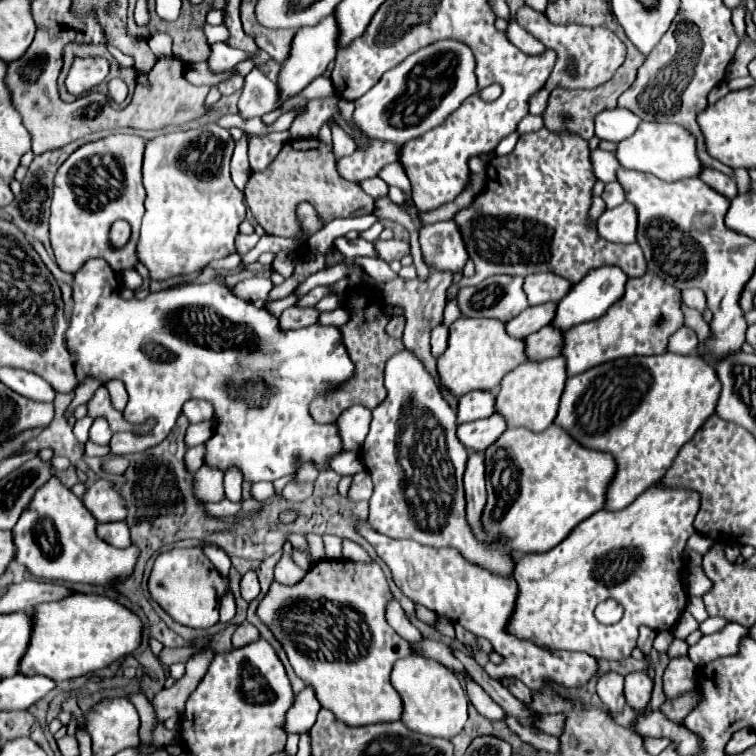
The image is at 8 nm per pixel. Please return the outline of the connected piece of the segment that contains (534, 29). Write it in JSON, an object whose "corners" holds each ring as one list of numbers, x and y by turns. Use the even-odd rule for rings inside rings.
{"corners":[[526,4,518,8,516,18,520,26,526,28,532,36,536,36,546,48,554,48,558,52,556,66,546,82,546,90,554,90,556,86,570,88,570,90,572,88,596,88,604,84,606,80,610,80,612,74,618,70,618,66,624,62,626,48,622,40,608,28,602,28,602,26,592,28,592,26,578,26,578,24,558,26,558,24,552,24,542,12,536,12],[570,62,576,66,576,74,568,70]]}

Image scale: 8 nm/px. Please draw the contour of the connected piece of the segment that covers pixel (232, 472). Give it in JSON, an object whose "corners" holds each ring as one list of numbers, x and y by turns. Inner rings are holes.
{"corners":[[236,468,226,470,224,474,224,490,226,490,226,498,230,502,240,502,242,500,242,474]]}

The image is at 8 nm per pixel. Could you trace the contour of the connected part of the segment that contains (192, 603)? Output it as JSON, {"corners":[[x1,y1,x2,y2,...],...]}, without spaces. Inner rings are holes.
{"corners":[[174,548,158,554,148,578,152,600,178,624,190,628,210,628,218,622,220,598,226,588,228,578,224,578,212,566,212,562,202,554,200,548]]}

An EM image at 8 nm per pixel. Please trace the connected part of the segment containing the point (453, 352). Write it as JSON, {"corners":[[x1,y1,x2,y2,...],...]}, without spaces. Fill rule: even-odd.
{"corners":[[460,316,450,326,448,348,436,360,436,370,440,376,440,384,448,388,456,398,472,392,472,390,486,390,496,392,504,374,514,370,526,362,524,354,524,340,510,338,504,330,504,322,488,320,488,318,464,318]]}

